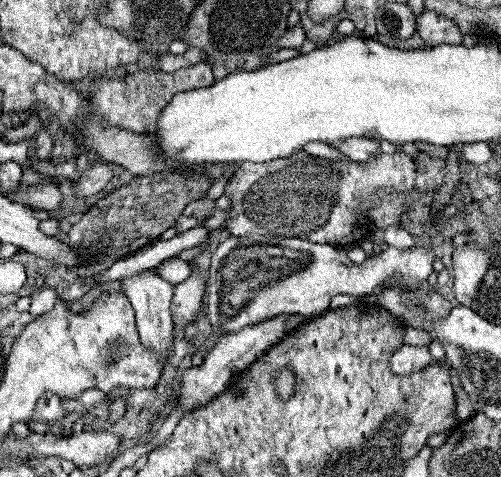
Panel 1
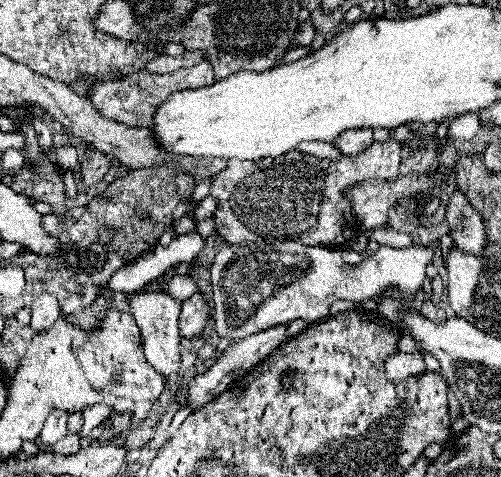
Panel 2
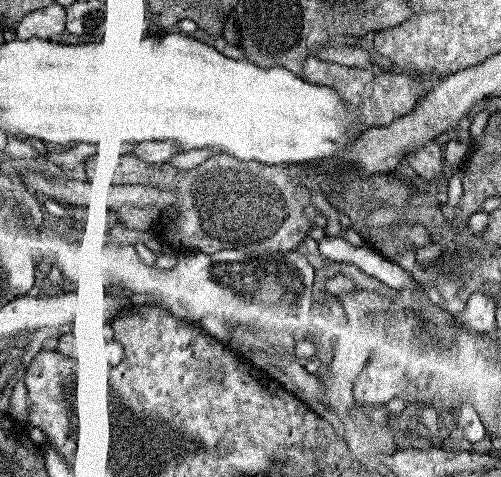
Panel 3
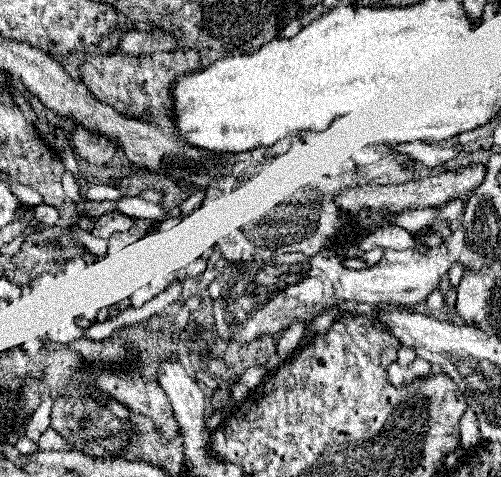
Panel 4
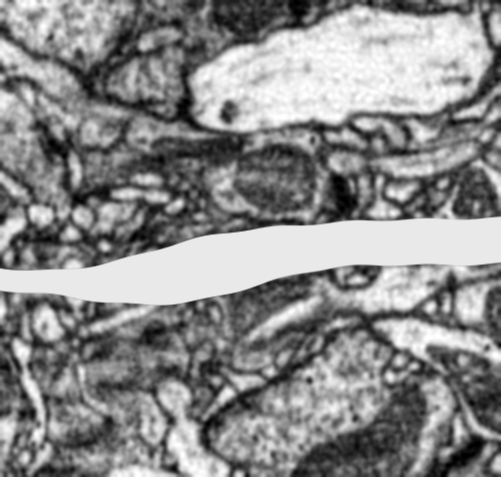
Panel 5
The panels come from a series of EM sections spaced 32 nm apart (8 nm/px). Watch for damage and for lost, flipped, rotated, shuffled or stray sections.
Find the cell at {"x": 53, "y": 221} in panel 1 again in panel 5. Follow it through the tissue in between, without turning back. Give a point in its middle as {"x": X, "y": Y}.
{"x": 41, "y": 217}

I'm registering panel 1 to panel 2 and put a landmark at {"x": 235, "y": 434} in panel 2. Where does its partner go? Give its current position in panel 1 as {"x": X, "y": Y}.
{"x": 236, "y": 440}

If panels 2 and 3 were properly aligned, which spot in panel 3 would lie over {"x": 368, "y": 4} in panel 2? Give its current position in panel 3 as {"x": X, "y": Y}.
{"x": 168, "y": 20}

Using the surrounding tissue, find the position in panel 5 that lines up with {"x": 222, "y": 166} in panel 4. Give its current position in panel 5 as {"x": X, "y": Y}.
{"x": 222, "y": 147}

